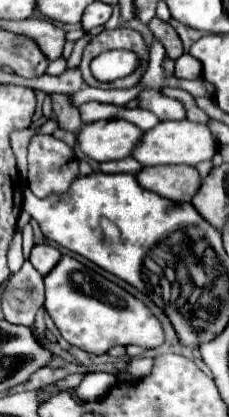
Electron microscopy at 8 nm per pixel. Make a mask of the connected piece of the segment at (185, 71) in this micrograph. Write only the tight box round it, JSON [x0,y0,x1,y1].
[176,54,202,80]

